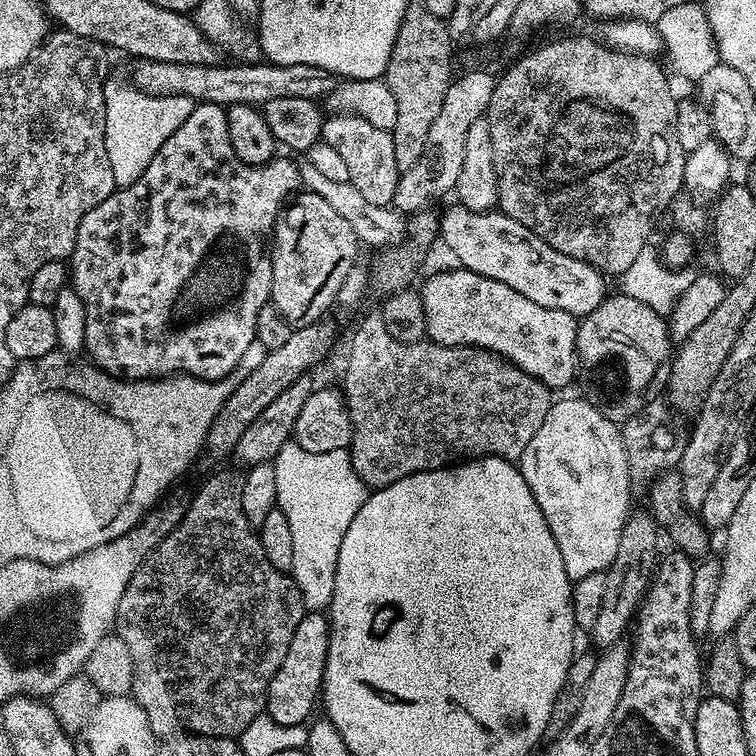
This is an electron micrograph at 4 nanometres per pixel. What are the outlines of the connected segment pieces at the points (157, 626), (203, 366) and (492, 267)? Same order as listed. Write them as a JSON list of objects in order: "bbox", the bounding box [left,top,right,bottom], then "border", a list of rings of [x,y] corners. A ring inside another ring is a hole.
[{"bbox":[114,470,304,738],"border":[[[224,470],[218,473],[216,492],[200,492],[193,498],[192,505],[184,508],[184,516],[176,523],[176,528],[138,566],[134,578],[130,578],[122,594],[122,602],[118,602],[114,632],[122,638],[122,642],[126,642],[130,658],[134,662],[134,682],[130,695],[140,703],[142,710],[146,710],[152,733],[158,738],[171,738],[177,734],[239,737],[240,733],[250,726],[250,722],[265,711],[270,682],[278,666],[282,666],[282,658],[286,658],[286,650],[290,650],[290,638],[294,638],[294,630],[298,630],[298,622],[302,622],[304,617],[304,599],[296,581],[291,575],[270,566],[270,558],[266,558],[266,550],[262,550],[257,529],[242,510],[244,481],[241,471]]]},{"bbox":[70,103,301,380],"border":[[[197,103],[190,118],[186,118],[186,122],[182,122],[182,126],[178,126],[178,130],[174,130],[174,134],[170,134],[166,142],[162,142],[158,154],[150,158],[150,166],[146,166],[144,173],[130,187],[117,187],[116,191],[110,194],[110,198],[106,198],[106,202],[94,206],[94,210],[90,210],[86,218],[82,218],[76,248],[70,257],[70,276],[84,303],[84,348],[92,355],[91,363],[103,372],[119,376],[122,380],[155,380],[177,374],[197,376],[199,380],[222,380],[235,373],[242,362],[242,354],[246,354],[246,350],[250,350],[250,346],[257,339],[259,311],[262,306],[270,303],[272,298],[272,257],[266,251],[266,244],[260,241],[260,236],[273,235],[281,212],[293,193],[301,187],[300,164],[283,158],[258,166],[242,162],[242,158],[238,158],[234,146],[230,144],[227,117],[227,111],[218,104]]]},{"bbox":[438,202,608,318],"border":[[[459,202],[452,204],[440,216],[438,236],[458,258],[457,263],[469,272],[494,278],[538,306],[564,310],[577,318],[583,318],[591,310],[596,310],[608,295],[603,273],[592,264],[554,250],[520,222],[498,210],[472,211]]]}]

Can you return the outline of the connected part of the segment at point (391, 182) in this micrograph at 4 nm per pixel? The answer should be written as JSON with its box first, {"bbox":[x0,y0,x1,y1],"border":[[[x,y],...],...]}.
{"bbox":[320,112,401,207],"border":[[[338,112],[329,115],[320,131],[320,140],[334,146],[350,173],[348,182],[375,206],[389,207],[392,204],[395,190],[401,175],[398,162],[394,159],[394,138],[387,128],[379,128],[366,122],[366,118],[358,118],[354,114]]]}

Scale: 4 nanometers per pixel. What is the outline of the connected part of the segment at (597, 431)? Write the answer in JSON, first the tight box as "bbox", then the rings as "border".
{"bbox":[518,398,634,582],"border":[[[587,398],[557,399],[546,414],[542,426],[538,426],[538,434],[530,438],[530,446],[526,446],[520,456],[518,467],[550,526],[550,534],[554,534],[554,542],[558,542],[558,550],[562,550],[562,562],[569,580],[575,582],[586,578],[586,574],[607,570],[614,562],[623,527],[634,508],[634,481],[628,469],[626,450],[617,424],[600,413]]]}

